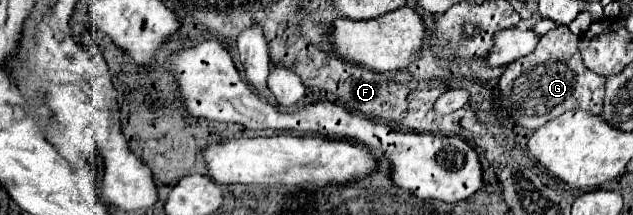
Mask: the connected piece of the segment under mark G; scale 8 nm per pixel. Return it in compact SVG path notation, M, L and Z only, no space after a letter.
M559 25L541 37L533 53L507 65L503 77L499 79L499 89L503 97L501 103L515 123L535 131L569 109L585 109L599 115L603 109L605 77L583 65L577 49L577 37L569 31L569 27Z

